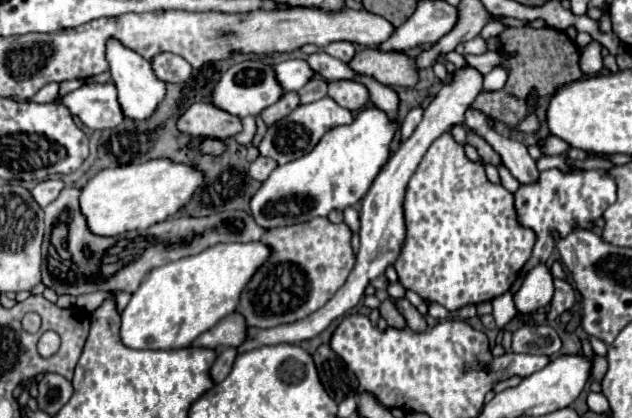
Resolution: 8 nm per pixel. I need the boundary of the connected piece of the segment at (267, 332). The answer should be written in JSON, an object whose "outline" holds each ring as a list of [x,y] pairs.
{"outline":[[[474,67],[458,69],[452,77],[454,77],[454,81],[450,85],[444,85],[440,89],[438,97],[432,101],[432,105],[428,109],[424,109],[424,117],[422,117],[420,125],[416,127],[416,131],[410,135],[408,141],[404,141],[400,145],[400,149],[394,153],[394,157],[384,165],[384,169],[374,179],[370,191],[362,199],[358,263],[352,269],[348,281],[342,285],[342,289],[322,309],[318,309],[316,313],[308,315],[306,319],[294,321],[294,323],[288,323],[288,325],[278,325],[276,329],[252,329],[252,327],[248,327],[242,345],[238,345],[238,349],[236,349],[238,353],[244,353],[244,351],[250,351],[250,349],[256,349],[256,347],[264,347],[264,345],[300,343],[300,341],[318,337],[334,319],[338,319],[338,317],[346,315],[350,309],[354,309],[358,305],[360,297],[364,295],[366,285],[372,279],[376,279],[378,275],[382,275],[384,269],[396,261],[396,257],[400,255],[404,233],[406,233],[404,215],[402,215],[402,201],[404,201],[408,179],[416,171],[418,163],[422,161],[422,157],[428,151],[428,147],[432,145],[432,141],[436,141],[440,135],[444,135],[450,127],[460,125],[464,121],[466,107],[474,103],[474,99],[478,97],[478,93],[482,89],[482,75]]]}

